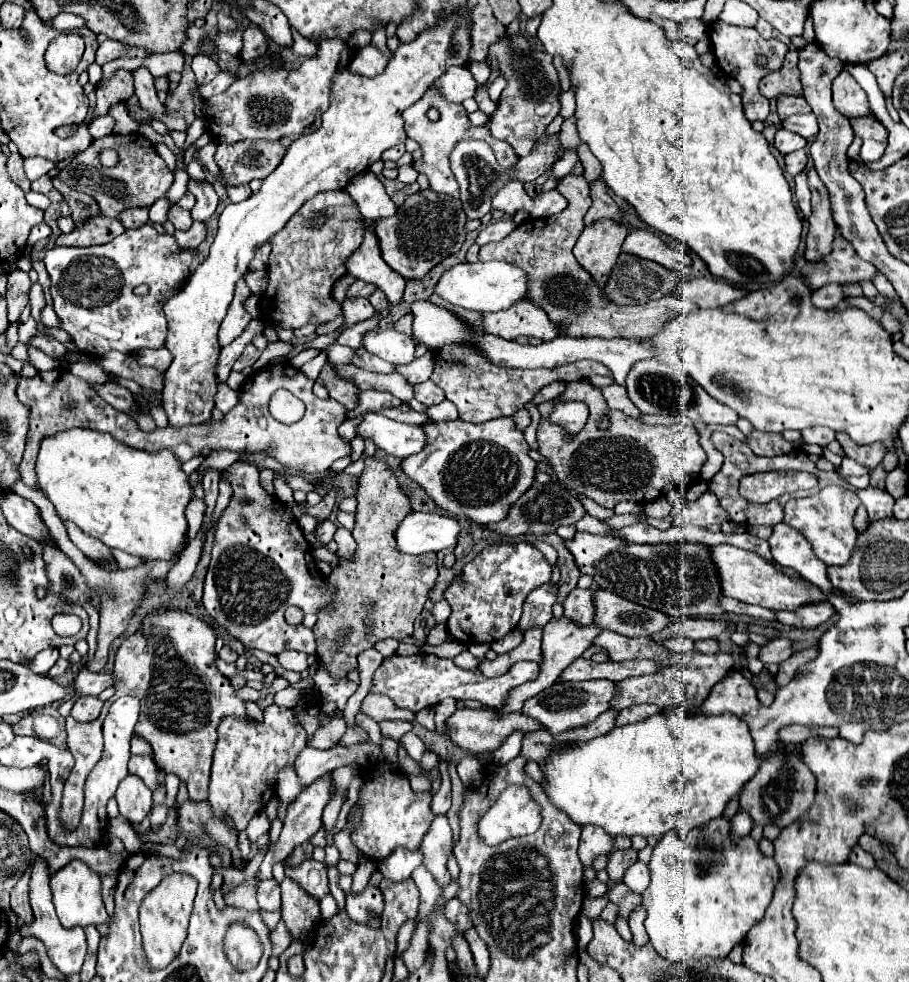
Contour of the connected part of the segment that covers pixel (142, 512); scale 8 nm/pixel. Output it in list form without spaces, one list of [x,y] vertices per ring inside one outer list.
[[[69,428],[55,436],[41,440],[37,464],[37,486],[47,500],[53,502],[63,522],[75,522],[85,534],[101,540],[103,544],[123,550],[145,560],[169,560],[185,546],[187,522],[185,506],[193,496],[187,476],[181,470],[181,462],[171,456],[169,450],[157,454],[129,448],[117,442],[111,434],[95,432],[87,428]]]

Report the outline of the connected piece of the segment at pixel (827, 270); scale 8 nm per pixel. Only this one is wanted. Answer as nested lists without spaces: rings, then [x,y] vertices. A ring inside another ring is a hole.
[[[839,228],[835,230],[833,252],[819,264],[807,262],[805,268],[801,270],[803,282],[811,284],[811,288],[821,288],[831,282],[859,284],[863,280],[873,280],[875,274],[877,274],[875,266],[857,256],[855,248],[851,248],[851,244],[847,244],[847,240],[839,236]]]

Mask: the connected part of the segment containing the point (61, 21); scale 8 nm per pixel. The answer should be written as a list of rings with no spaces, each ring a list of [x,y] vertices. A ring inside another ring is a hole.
[[[61,12],[59,18],[51,20],[51,24],[47,24],[47,28],[55,28],[55,30],[77,30],[77,28],[85,28],[87,22],[81,20],[81,16],[71,16]]]

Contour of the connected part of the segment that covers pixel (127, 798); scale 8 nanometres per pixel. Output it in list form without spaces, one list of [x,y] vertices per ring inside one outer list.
[[[129,774],[119,782],[115,798],[119,802],[121,816],[131,824],[139,824],[151,812],[151,790],[135,774]]]

